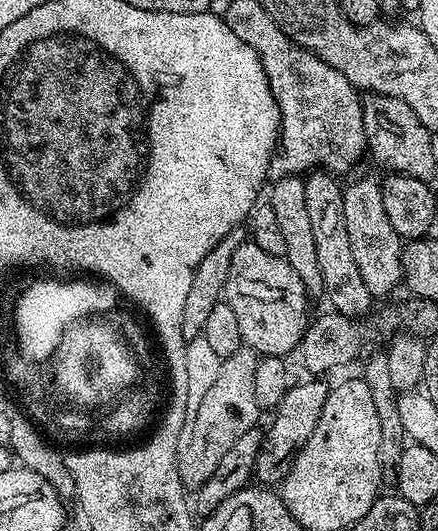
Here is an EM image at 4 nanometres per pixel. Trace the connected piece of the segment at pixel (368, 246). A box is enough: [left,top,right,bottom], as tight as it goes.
[344,179,404,297]

